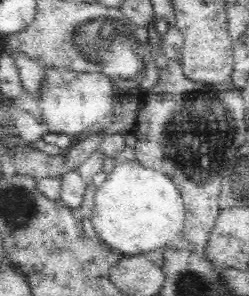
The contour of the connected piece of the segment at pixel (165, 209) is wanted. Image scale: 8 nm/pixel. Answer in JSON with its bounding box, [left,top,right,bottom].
[92,160,187,255]

